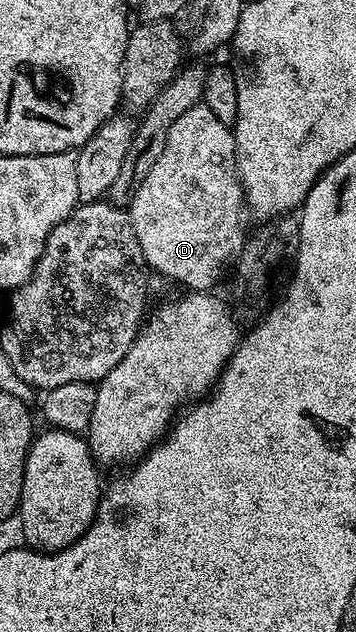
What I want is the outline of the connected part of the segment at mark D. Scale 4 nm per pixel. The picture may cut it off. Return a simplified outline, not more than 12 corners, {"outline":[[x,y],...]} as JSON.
{"outline":[[168,129],[128,204],[151,272],[210,291],[247,238],[234,133]]}

